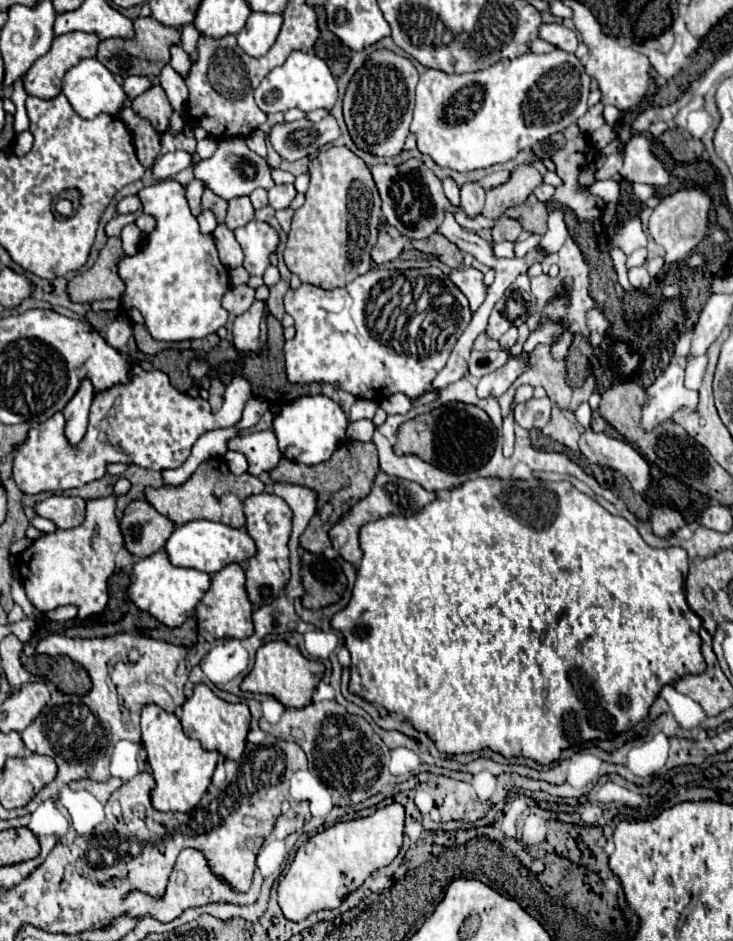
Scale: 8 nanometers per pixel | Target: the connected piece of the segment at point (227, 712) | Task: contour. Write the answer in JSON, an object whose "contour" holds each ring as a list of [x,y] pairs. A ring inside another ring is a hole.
{"contour":[[[199,683],[195,685],[193,695],[183,703],[179,717],[181,717],[185,735],[191,739],[197,739],[203,745],[203,749],[219,751],[223,757],[235,759],[235,761],[243,755],[245,737],[247,737],[249,721],[251,721],[249,707],[245,703],[227,703],[219,699],[205,683]]]}

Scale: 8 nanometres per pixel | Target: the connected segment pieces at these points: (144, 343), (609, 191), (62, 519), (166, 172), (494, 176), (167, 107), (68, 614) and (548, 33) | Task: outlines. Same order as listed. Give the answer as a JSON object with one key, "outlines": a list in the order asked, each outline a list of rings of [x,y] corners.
{"outlines":[[[[135,325],[133,329],[135,329],[137,347],[139,347],[143,353],[147,353],[147,355],[155,355],[157,351],[163,351],[163,349],[169,349],[169,347],[171,347],[171,343],[167,343],[167,341],[157,341],[157,339],[153,339],[153,337],[149,335],[149,331],[147,331],[145,325]]],[[[613,179],[597,181],[595,185],[587,187],[587,193],[595,193],[605,203],[617,203],[620,200],[620,186]]],[[[49,495],[43,501],[35,503],[35,513],[51,519],[59,529],[71,529],[81,525],[85,499],[81,497],[65,497],[65,495]]],[[[173,151],[173,153],[167,153],[167,155],[161,155],[153,167],[153,175],[155,179],[167,179],[167,177],[173,177],[175,173],[187,169],[193,165],[193,155],[187,153],[187,151]]],[[[501,171],[501,173],[491,173],[491,175],[487,175],[487,177],[483,177],[479,183],[485,187],[485,189],[489,189],[489,187],[495,187],[495,185],[499,185],[499,183],[503,183],[503,181],[507,181],[507,177],[509,177],[509,171]]],[[[159,83],[151,85],[145,93],[135,97],[131,107],[141,117],[149,119],[161,135],[165,133],[165,129],[169,125],[169,117],[173,113],[173,107],[171,107],[171,103],[169,103],[169,99],[167,99],[167,95]]],[[[65,605],[65,607],[61,607],[59,611],[47,611],[45,613],[51,621],[67,621],[67,619],[73,619],[75,615],[77,615],[77,609],[75,609],[75,605]]],[[[559,23],[541,25],[539,27],[539,39],[547,41],[547,43],[551,43],[551,45],[563,49],[563,51],[569,51],[569,53],[575,53],[577,43],[579,43],[577,35],[571,29],[559,25]]]]}

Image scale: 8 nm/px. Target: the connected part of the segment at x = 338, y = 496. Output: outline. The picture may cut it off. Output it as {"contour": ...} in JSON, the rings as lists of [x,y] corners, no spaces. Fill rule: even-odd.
{"contour":[[[347,439],[331,455],[331,459],[323,461],[321,465],[303,465],[303,463],[289,461],[289,459],[281,457],[279,465],[269,471],[269,477],[275,483],[301,485],[301,487],[309,487],[311,491],[317,493],[317,513],[311,519],[311,525],[299,537],[299,543],[301,543],[303,549],[307,549],[311,553],[321,553],[325,547],[331,545],[329,537],[327,537],[329,527],[333,527],[339,521],[339,517],[347,509],[351,509],[351,505],[355,505],[355,501],[363,499],[369,493],[371,481],[375,479],[377,471],[379,471],[379,463],[377,463],[377,447],[375,447],[375,443],[373,441],[361,443],[361,441]],[[325,523],[331,523],[331,525],[325,525]]]}

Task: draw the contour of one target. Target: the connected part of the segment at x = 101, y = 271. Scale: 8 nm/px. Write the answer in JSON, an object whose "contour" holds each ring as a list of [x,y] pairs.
{"contour":[[[109,237],[99,253],[95,265],[67,283],[67,295],[77,303],[93,303],[97,299],[119,299],[125,285],[117,275],[117,261],[121,255],[121,239]]]}

